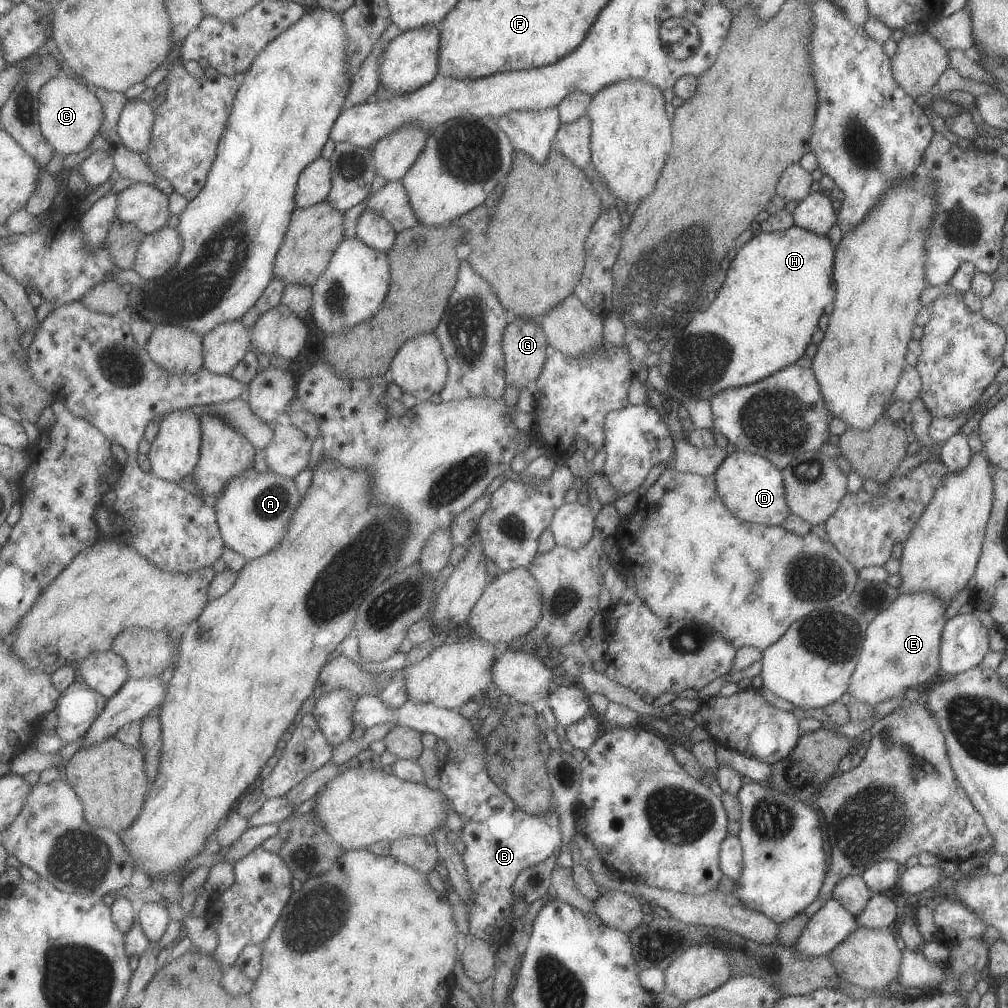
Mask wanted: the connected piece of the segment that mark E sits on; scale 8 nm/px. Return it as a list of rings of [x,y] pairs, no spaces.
[[[932,592],[899,593],[892,606],[879,612],[867,625],[860,658],[847,690],[851,698],[875,706],[910,688],[923,689],[936,679],[946,609],[946,604]]]

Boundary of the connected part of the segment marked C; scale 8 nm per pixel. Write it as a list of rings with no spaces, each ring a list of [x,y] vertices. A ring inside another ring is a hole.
[[[65,72],[52,78],[41,93],[41,124],[44,136],[50,140],[59,154],[80,154],[92,146],[96,136],[103,129],[106,109],[99,95],[80,79],[72,78]]]

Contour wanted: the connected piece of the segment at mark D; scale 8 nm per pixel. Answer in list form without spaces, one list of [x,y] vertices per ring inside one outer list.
[[[742,450],[729,454],[714,474],[716,488],[726,508],[742,522],[781,525],[790,514],[781,470],[763,456]]]

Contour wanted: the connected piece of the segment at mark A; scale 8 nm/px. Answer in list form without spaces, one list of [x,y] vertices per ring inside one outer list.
[[[254,467],[234,478],[224,496],[213,503],[219,514],[226,546],[252,561],[268,556],[286,540],[302,501],[303,492],[294,478],[276,474],[270,468],[268,472],[259,472]]]

